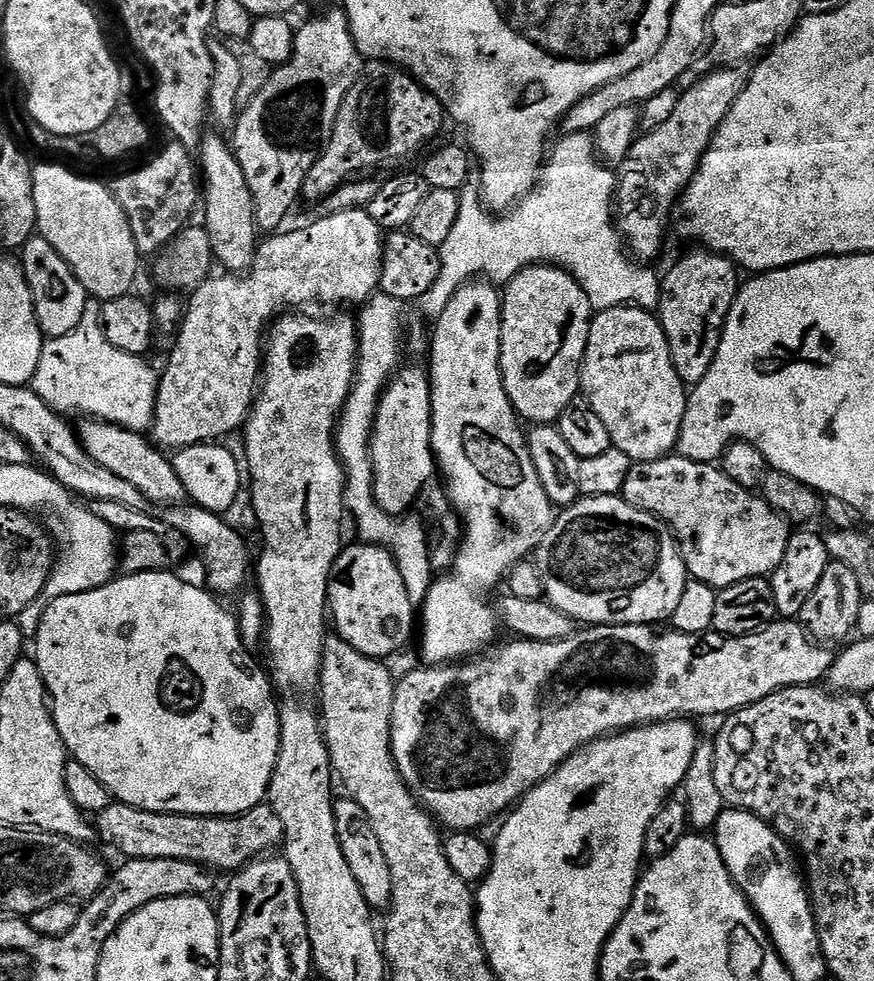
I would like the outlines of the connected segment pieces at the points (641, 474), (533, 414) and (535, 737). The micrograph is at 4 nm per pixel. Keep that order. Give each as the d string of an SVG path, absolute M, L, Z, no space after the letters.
M679 454L662 456L654 462L646 462L645 464L639 462L633 463L632 468L629 470L628 478L623 486L622 498L630 506L634 506L643 512L648 512L651 516L657 516L659 520L664 521L664 523L676 533L680 541L680 550L684 553L684 560L688 564L689 577L694 580L701 580L704 584L709 584L710 587L714 589L729 588L738 582L749 580L755 576L771 577L772 573L776 571L776 567L786 558L788 541L790 539L790 525L788 521L770 507L764 500L763 495L757 494L753 489L738 486L738 482L734 482L734 478L727 476L723 467L717 466L715 463L691 460Z
M536 264L532 268L524 268L514 279L508 281L506 291L502 296L504 313L500 343L500 369L504 375L506 394L517 413L525 417L528 415L533 420L533 425L555 425L582 392L580 370L588 349L594 315L590 298L572 273L565 268L555 268L553 264Z
M792 618L777 619L758 632L751 632L749 636L723 636L721 632L715 630L686 634L677 632L671 626L655 624L601 624L585 627L570 638L558 642L542 642L523 638L516 638L513 641L513 644L502 645L503 643L501 643L492 650L494 652L490 656L486 654L477 658L465 659L463 662L423 666L424 668L410 673L405 680L401 679L396 685L392 728L392 752L395 754L396 764L416 799L445 829L448 827L448 830L476 830L479 824L486 823L491 816L511 809L521 797L531 792L537 784L541 784L565 760L569 760L579 748L584 748L592 741L615 733L617 730L659 724L673 718L697 718L696 716L724 718L740 708L750 706L754 702L774 694L777 688L802 688L819 685L827 677L834 661L833 653L828 653L824 649L827 647L821 646L817 641L811 639L808 631L804 629L804 625Z

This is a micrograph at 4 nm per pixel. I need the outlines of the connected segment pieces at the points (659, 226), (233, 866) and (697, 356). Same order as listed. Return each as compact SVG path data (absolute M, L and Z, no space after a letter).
M728 66L723 70L716 70L705 80L700 80L687 93L681 95L678 107L674 114L658 130L645 132L632 143L628 151L628 158L618 168L618 183L616 186L616 198L614 201L614 219L620 229L623 239L632 249L633 255L639 261L652 262L656 255L664 248L664 235L674 220L674 213L677 211L680 197L688 189L688 183L694 178L718 126L730 114L734 102L742 94L742 90L748 85L748 76L740 73L741 69L736 66Z
M114 802L106 810L95 813L94 828L97 833L108 836L108 840L121 852L121 857L129 860L142 858L178 858L186 862L205 864L217 873L235 874L253 860L279 849L284 843L282 818L267 803L241 812L238 816L179 816L169 812L151 812L135 808L129 804Z
M699 251L686 253L660 281L658 319L668 339L674 368L686 386L698 385L710 374L726 318L742 287L742 272L734 261L718 252Z

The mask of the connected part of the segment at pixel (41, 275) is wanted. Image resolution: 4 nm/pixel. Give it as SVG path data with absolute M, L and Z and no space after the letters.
M39 234L33 235L32 239L24 244L22 263L40 331L48 338L70 334L70 330L80 325L90 306L90 295L83 288L83 282L76 276L75 270L63 260L62 254L58 254L54 246Z

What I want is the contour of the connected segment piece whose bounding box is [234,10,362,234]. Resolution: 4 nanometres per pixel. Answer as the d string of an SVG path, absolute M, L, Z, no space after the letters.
M337 10L337 12L324 12L320 16L320 20L312 20L309 24L299 25L296 32L296 48L292 51L292 59L287 64L279 65L275 69L276 72L268 81L264 84L264 89L249 102L248 105L243 105L242 111L239 113L236 127L234 129L234 151L236 153L236 161L242 166L242 174L246 174L246 186L250 186L250 194L252 195L252 201L254 202L254 214L256 215L256 227L261 233L272 234L281 227L280 223L288 216L288 211L296 204L296 199L301 199L304 191L304 179L306 174L310 170L310 166L314 166L314 162L318 162L318 158L326 150L326 146L332 141L332 135L334 134L334 126L338 122L338 114L342 110L342 102L348 96L348 91L352 89L353 83L360 79L362 75L362 69L360 69L360 63L362 63L362 57L358 49L356 49L356 43L352 37L352 31L348 25L348 14L343 10Z

